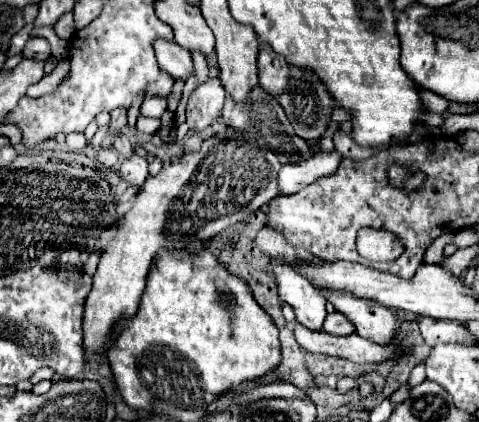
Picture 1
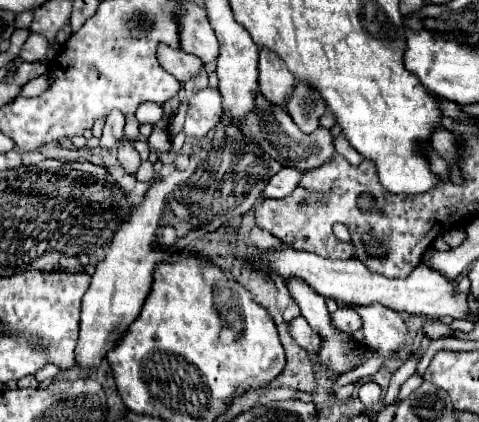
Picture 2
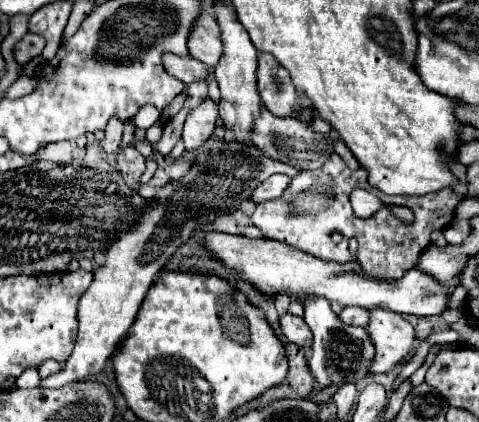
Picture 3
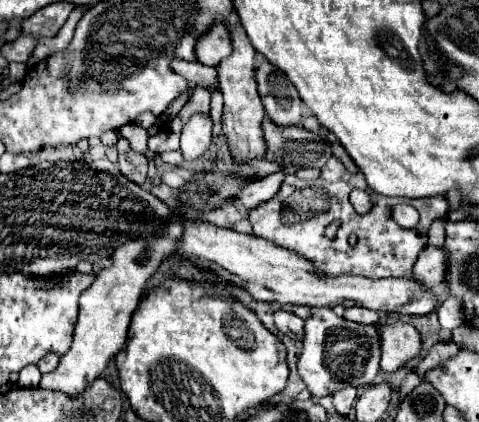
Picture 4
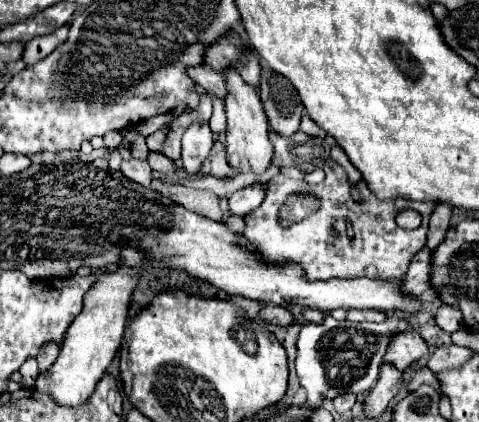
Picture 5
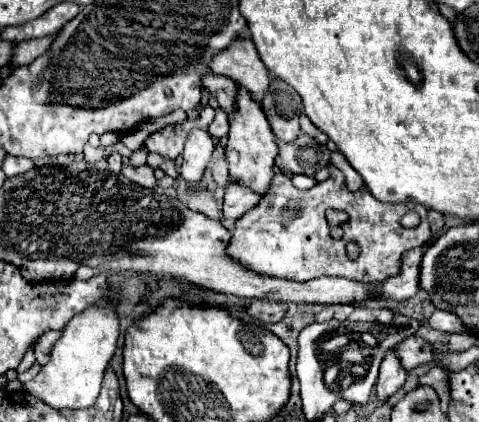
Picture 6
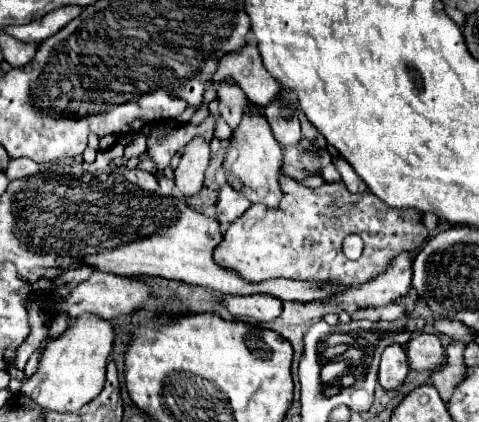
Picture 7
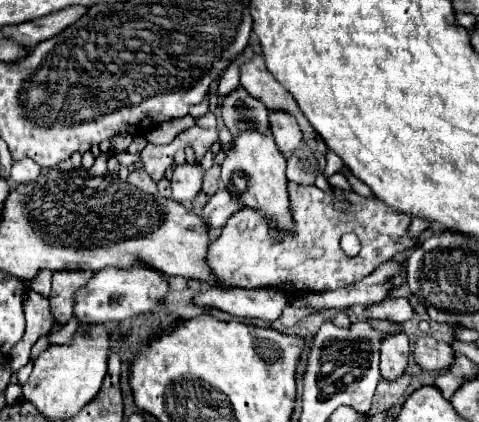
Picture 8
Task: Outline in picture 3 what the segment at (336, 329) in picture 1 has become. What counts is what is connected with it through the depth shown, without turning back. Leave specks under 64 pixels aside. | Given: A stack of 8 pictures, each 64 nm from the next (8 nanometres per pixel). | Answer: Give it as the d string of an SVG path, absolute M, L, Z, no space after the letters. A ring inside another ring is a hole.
M346 306L346 308L342 308L338 318L350 326L366 326L368 324L368 310L356 308L356 306Z

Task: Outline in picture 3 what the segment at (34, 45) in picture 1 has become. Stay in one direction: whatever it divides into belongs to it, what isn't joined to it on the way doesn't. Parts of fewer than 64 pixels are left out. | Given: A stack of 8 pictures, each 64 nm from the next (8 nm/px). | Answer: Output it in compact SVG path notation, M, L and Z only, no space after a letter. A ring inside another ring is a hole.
M28 32L28 34L14 46L14 58L16 58L16 62L22 66L22 64L30 62L32 58L40 56L42 50L44 50L44 46L46 46L44 36L38 36L38 34Z

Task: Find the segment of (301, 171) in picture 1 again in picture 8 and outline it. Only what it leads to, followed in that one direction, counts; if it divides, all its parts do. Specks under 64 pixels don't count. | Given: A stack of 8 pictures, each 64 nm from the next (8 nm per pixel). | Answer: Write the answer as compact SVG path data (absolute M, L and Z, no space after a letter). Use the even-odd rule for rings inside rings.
M222 188L204 206L202 216L204 216L204 220L208 220L208 224L212 224L212 230L218 230L228 222L228 218L232 214L236 214L242 208L244 208L244 204L238 198L234 198L226 188Z

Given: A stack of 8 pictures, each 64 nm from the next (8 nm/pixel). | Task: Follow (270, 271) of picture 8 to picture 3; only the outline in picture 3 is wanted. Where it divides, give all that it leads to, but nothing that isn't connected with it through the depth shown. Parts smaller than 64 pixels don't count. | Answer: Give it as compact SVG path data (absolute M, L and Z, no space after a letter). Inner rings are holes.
M332 154L326 164L318 170L304 170L292 178L292 186L284 192L284 196L260 202L252 214L254 226L258 226L270 240L284 242L288 246L300 248L308 254L316 254L320 260L332 262L348 262L350 250L348 240L358 240L358 262L370 276L382 276L388 280L396 280L404 276L418 264L420 254L430 244L430 228L442 230L454 220L456 206L460 196L452 188L442 188L438 194L426 196L386 196L374 190L368 184L368 172L364 168L350 170L338 154ZM312 174L312 180L308 178ZM356 188L364 188L380 196L384 202L382 210L372 214L370 218L356 218L350 206L350 192ZM388 206L408 206L414 212L414 220L404 224L396 218ZM338 230L342 234L342 242L332 242L332 232Z

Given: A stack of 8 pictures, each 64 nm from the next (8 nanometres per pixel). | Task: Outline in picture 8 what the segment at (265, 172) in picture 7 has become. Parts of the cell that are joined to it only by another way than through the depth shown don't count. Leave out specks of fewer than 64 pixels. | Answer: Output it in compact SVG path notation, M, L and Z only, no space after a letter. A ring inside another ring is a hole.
M248 130L238 134L230 150L226 152L226 160L222 164L222 186L228 188L232 196L242 200L248 208L260 208L272 222L276 222L280 228L286 230L292 228L292 216L284 170L286 158L278 150L274 138L270 134Z

